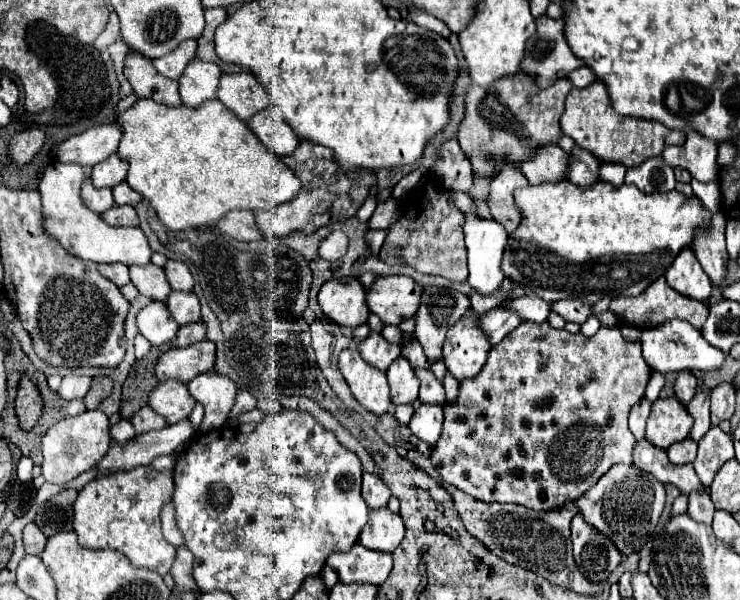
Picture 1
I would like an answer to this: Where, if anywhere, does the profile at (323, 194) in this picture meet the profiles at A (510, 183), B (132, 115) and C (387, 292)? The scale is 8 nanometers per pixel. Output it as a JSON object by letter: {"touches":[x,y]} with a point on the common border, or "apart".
{"A":"apart","B":{"touches":[294,197]},"C":"apart"}

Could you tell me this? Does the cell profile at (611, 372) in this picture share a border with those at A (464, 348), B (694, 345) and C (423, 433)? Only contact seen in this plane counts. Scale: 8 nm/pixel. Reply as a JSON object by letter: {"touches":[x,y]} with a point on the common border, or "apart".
{"A":{"touches":[480,369]},"B":{"touches":[642,356]},"C":{"touches":[442,426]}}

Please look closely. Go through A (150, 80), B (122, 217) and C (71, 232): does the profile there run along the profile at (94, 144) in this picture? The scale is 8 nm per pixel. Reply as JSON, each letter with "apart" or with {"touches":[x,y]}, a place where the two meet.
{"A":"apart","B":"apart","C":{"touches":[70,162]}}

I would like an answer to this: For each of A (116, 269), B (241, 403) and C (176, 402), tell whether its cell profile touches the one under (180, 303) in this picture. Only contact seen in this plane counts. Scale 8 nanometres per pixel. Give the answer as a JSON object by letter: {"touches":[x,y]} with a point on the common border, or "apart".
{"A":"apart","B":"apart","C":"apart"}

